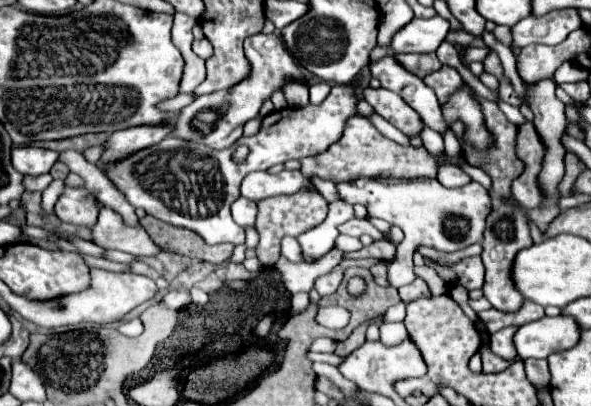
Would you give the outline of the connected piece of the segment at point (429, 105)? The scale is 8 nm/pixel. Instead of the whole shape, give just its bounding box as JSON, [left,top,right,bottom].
[369,55,447,133]

